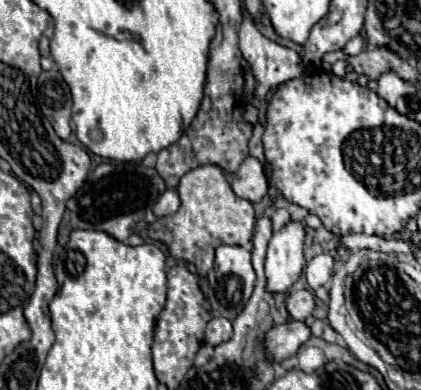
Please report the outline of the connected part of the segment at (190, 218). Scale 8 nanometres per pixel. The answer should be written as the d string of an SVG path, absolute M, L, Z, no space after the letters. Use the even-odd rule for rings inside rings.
M211 164L187 172L177 186L177 194L181 198L181 208L173 216L157 218L147 228L147 236L151 240L163 242L171 258L193 264L197 268L195 276L201 284L207 278L207 272L213 268L213 254L215 248L223 244L223 238L229 238L229 244L237 244L251 250L255 212L251 202L235 196L225 172L219 166Z

